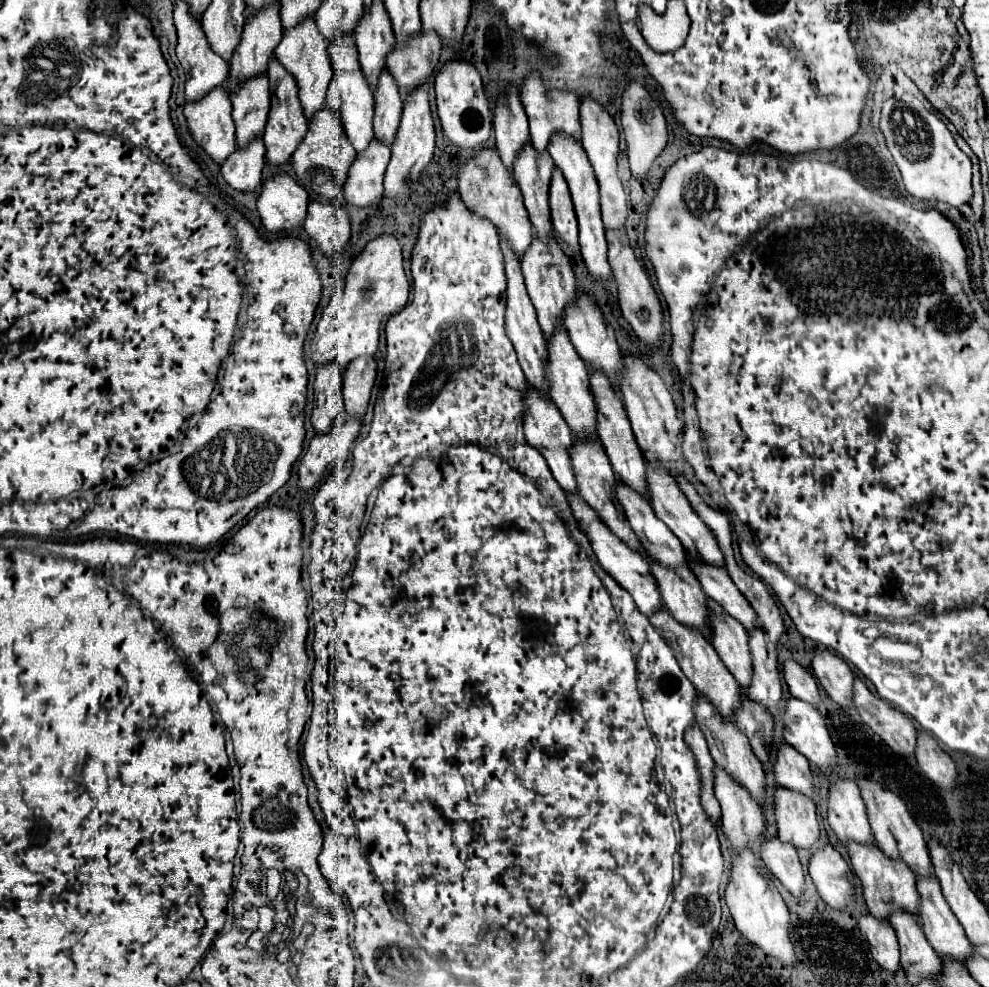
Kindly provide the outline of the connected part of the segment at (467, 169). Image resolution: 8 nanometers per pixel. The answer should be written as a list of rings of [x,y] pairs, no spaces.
[[[480,148],[476,156],[468,158],[466,164],[462,164],[458,170],[458,192],[462,200],[468,204],[472,212],[490,218],[500,230],[500,234],[508,238],[508,242],[512,244],[512,250],[520,258],[524,250],[528,248],[528,244],[532,242],[534,228],[530,224],[522,192],[516,186],[518,186],[516,180],[512,178],[510,170],[504,166],[496,148]]]

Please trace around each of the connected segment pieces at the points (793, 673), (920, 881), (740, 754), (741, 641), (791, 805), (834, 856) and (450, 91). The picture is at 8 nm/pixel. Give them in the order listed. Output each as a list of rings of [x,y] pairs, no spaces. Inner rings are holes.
[[[786,660],[782,666],[782,674],[784,674],[784,680],[786,680],[792,696],[818,706],[820,690],[818,690],[816,678],[806,668],[802,668],[794,660]]]
[[[934,874],[932,876],[916,876],[916,890],[920,894],[920,912],[918,912],[918,918],[920,918],[922,930],[924,930],[924,934],[928,938],[928,942],[932,944],[932,948],[938,952],[940,958],[950,954],[956,960],[960,960],[962,964],[966,964],[966,956],[970,954],[972,944],[966,938],[964,928],[960,928],[960,922],[956,920],[956,916],[948,908],[948,902],[946,902],[946,898],[944,898],[944,894],[940,890],[938,878]]]
[[[698,694],[696,698],[696,706],[694,706],[694,714],[696,714],[696,722],[700,726],[700,730],[706,736],[710,754],[714,758],[714,762],[718,766],[722,766],[726,772],[730,772],[730,776],[734,780],[738,780],[740,784],[744,784],[750,794],[762,804],[764,802],[764,786],[766,786],[766,778],[764,778],[764,770],[762,770],[762,762],[754,756],[748,738],[736,728],[736,724],[732,722],[724,722],[722,716],[718,714],[718,710],[714,708],[712,702],[708,702],[708,698],[704,698],[702,694]]]
[[[708,598],[708,614],[712,628],[712,646],[718,652],[720,660],[746,690],[752,682],[752,658],[748,650],[748,632],[746,628],[732,618],[726,610],[720,608],[712,598]]]
[[[782,786],[774,790],[772,802],[778,838],[796,848],[810,848],[820,836],[814,802],[804,794]]]
[[[830,844],[810,856],[808,874],[828,906],[848,908],[852,904],[852,872]]]
[[[452,58],[448,60],[436,74],[436,104],[438,116],[448,140],[452,140],[460,148],[480,148],[482,142],[488,140],[492,130],[492,118],[488,110],[488,102],[484,96],[482,80],[478,70],[466,62]]]

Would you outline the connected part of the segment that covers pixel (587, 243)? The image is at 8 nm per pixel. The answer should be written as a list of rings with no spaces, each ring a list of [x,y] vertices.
[[[556,132],[556,136],[552,136],[550,144],[548,144],[548,152],[554,158],[554,164],[564,172],[568,186],[570,186],[570,194],[574,200],[574,208],[576,208],[576,216],[578,216],[578,226],[580,226],[580,250],[582,250],[582,258],[590,270],[590,274],[596,280],[608,280],[612,278],[612,270],[606,258],[606,236],[604,236],[604,224],[602,224],[602,216],[600,216],[600,194],[598,194],[598,184],[596,184],[596,176],[592,172],[592,164],[582,148],[582,144],[578,144],[576,138],[564,134],[564,132]]]

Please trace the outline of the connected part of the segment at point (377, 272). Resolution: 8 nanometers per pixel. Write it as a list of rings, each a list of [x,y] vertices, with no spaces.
[[[382,234],[374,238],[374,242],[368,242],[364,250],[354,258],[348,270],[340,310],[332,310],[330,304],[322,312],[322,318],[318,322],[312,340],[312,360],[316,362],[316,366],[332,360],[332,350],[336,352],[336,362],[340,364],[342,370],[358,356],[374,356],[378,348],[382,320],[404,308],[408,300],[408,292],[410,292],[410,284],[402,268],[402,252],[398,240],[390,234]]]

